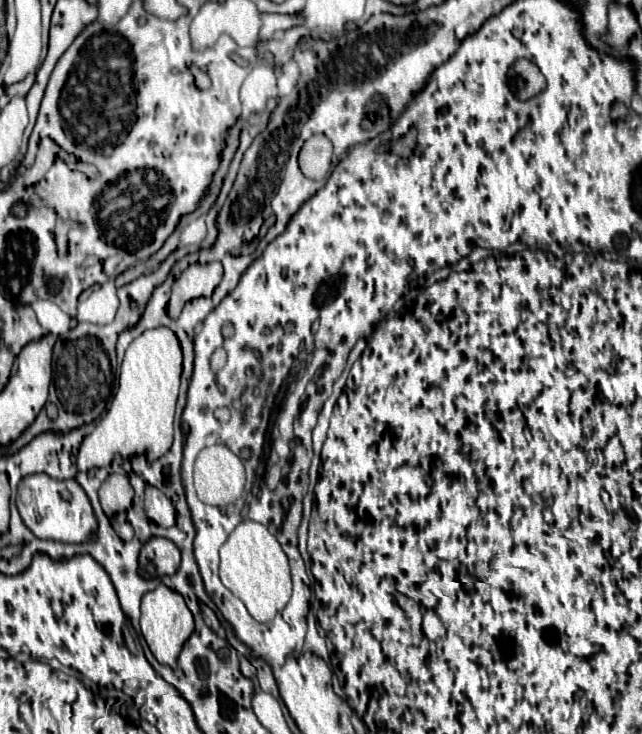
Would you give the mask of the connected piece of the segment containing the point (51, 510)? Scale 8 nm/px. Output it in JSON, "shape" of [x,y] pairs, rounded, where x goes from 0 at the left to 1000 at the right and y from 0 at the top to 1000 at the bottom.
{"shape":[[[73,646],[39,649],[26,665],[26,692],[42,719],[61,730],[89,738],[136,738],[151,725],[145,689],[120,654],[86,654]]]}

